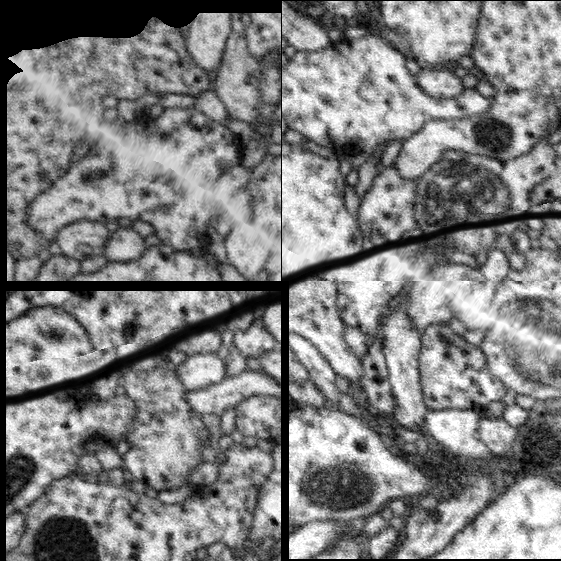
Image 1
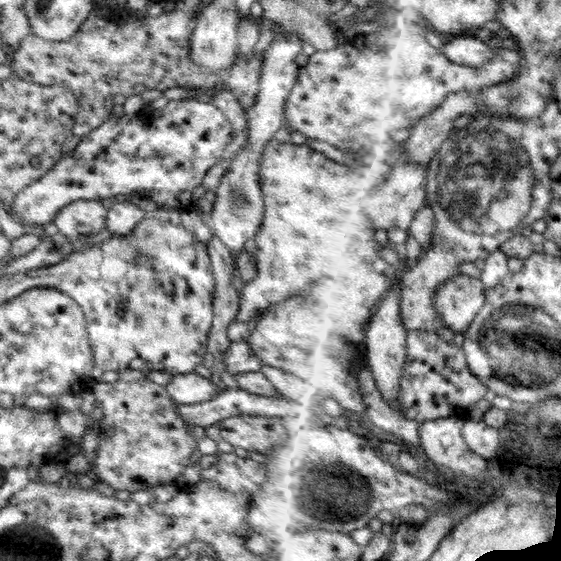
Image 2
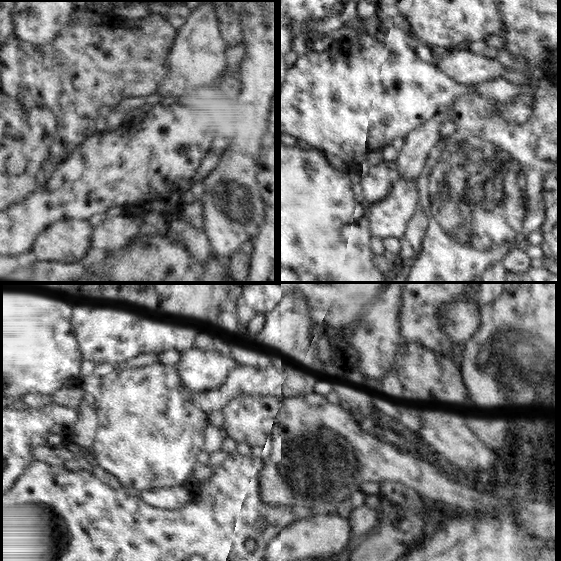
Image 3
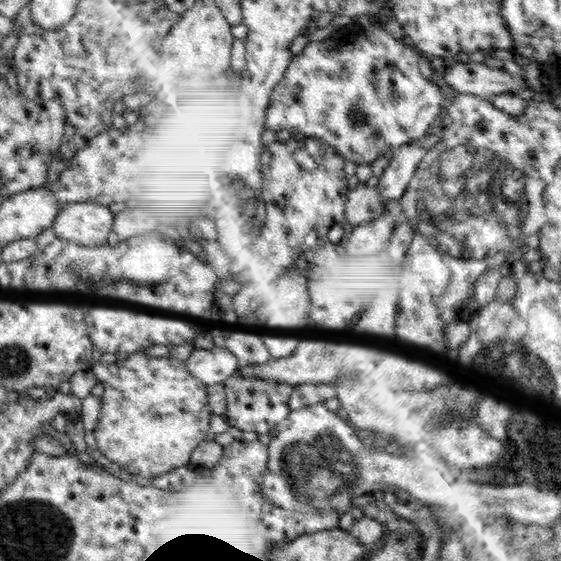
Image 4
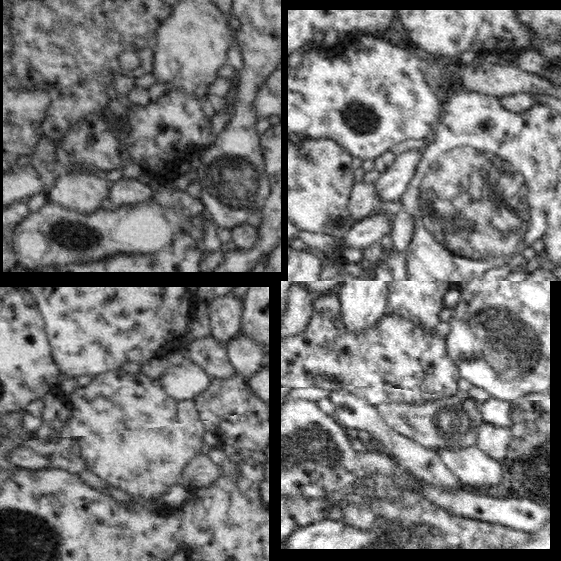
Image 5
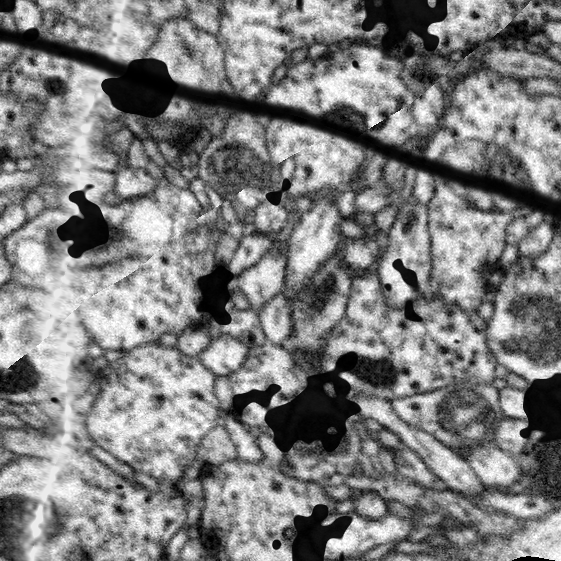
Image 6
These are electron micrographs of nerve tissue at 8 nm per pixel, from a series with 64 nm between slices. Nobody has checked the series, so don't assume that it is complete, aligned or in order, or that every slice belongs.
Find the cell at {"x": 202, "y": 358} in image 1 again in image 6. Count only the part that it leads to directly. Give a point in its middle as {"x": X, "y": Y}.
{"x": 226, "y": 356}

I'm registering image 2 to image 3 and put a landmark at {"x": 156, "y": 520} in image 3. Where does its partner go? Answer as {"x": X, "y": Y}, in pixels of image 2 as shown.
{"x": 149, "y": 516}

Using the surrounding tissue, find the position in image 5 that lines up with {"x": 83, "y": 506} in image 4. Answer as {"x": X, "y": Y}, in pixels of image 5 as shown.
{"x": 75, "y": 518}

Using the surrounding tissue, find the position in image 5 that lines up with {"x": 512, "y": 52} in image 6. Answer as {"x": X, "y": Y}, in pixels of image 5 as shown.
{"x": 500, "y": 68}

